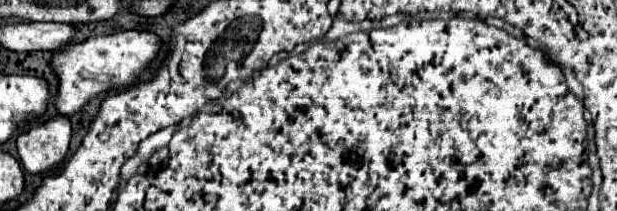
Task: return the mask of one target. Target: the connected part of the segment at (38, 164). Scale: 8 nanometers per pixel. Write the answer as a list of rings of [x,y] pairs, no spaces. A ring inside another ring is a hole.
[[[66,115],[48,119],[46,125],[22,133],[16,139],[16,145],[24,169],[34,175],[56,169],[68,153],[70,135],[72,129],[70,129],[70,119]]]

